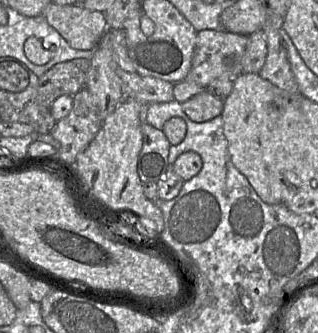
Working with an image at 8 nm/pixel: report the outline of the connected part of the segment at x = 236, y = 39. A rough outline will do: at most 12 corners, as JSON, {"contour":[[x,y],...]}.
{"contour":[[198,31],[184,80],[238,76],[248,36]]}

